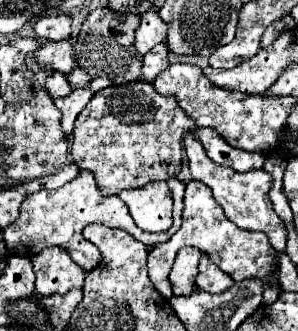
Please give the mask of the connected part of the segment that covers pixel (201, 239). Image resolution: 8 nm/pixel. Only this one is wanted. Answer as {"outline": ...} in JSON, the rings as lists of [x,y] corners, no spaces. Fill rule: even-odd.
{"outline":[[[190,182],[186,186],[186,194],[184,194],[184,214],[182,214],[182,226],[180,230],[172,236],[170,242],[166,244],[158,244],[158,248],[152,248],[148,254],[148,272],[150,272],[150,280],[154,284],[154,288],[158,288],[158,292],[162,292],[162,296],[170,298],[172,290],[170,290],[170,282],[168,282],[168,274],[174,262],[176,252],[182,246],[196,246],[202,252],[206,252],[222,272],[226,272],[232,280],[242,282],[248,278],[258,278],[262,280],[266,286],[276,286],[276,278],[272,278],[272,264],[274,264],[274,248],[268,242],[268,236],[262,232],[246,232],[242,228],[238,228],[236,224],[232,224],[220,204],[216,204],[216,200],[212,198],[212,192],[202,184],[202,182]]]}

